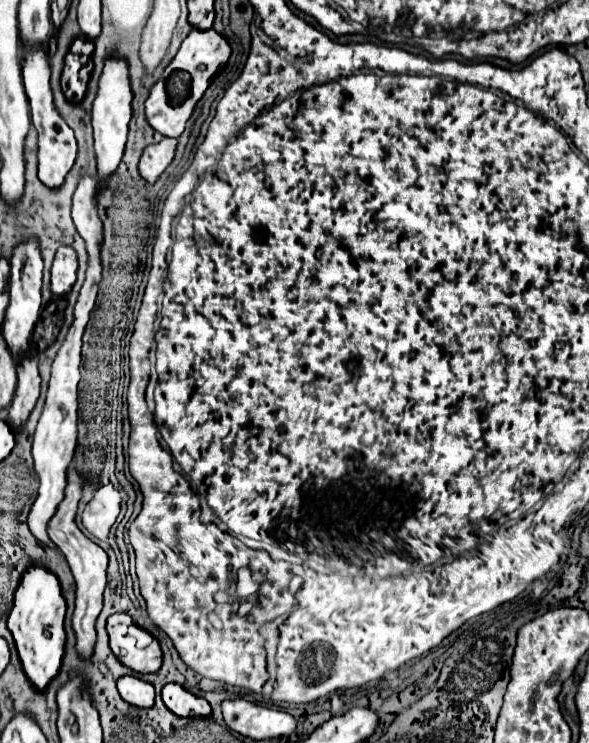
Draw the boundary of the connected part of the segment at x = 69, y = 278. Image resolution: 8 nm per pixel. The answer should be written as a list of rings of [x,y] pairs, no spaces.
[[[61,246],[55,254],[51,266],[51,294],[63,296],[69,294],[77,280],[77,254],[69,246]]]

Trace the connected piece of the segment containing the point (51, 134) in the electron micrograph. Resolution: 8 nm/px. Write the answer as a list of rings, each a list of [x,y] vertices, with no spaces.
[[[45,46],[33,48],[27,54],[23,54],[23,82],[25,82],[25,92],[29,98],[31,106],[31,122],[39,132],[39,180],[51,188],[57,190],[65,184],[65,176],[75,164],[77,156],[77,140],[73,136],[73,130],[65,124],[65,120],[59,116],[55,104],[53,104],[53,94],[49,88],[49,56]]]

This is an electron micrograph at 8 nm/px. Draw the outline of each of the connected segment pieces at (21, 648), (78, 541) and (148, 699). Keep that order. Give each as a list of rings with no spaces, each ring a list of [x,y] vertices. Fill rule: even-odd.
[[[41,566],[29,568],[29,572],[21,578],[21,586],[15,592],[15,604],[9,612],[7,626],[15,638],[17,652],[23,662],[23,672],[33,684],[37,692],[45,692],[47,686],[61,672],[63,654],[65,654],[65,598],[61,596],[59,580],[45,572]]]
[[[73,464],[69,466],[69,484],[65,488],[65,500],[59,504],[57,514],[49,522],[49,538],[55,542],[55,546],[63,552],[63,556],[69,562],[69,568],[75,576],[77,584],[77,598],[75,598],[75,614],[73,614],[73,630],[77,636],[77,654],[83,660],[91,660],[93,648],[97,642],[97,632],[95,632],[95,622],[97,616],[103,610],[103,590],[107,586],[107,552],[99,548],[93,540],[89,540],[75,524],[75,514],[77,514],[77,502],[81,498],[81,478],[75,472]]]
[[[123,676],[117,682],[117,688],[121,698],[137,708],[153,708],[155,704],[155,690],[145,680],[139,680],[135,676]]]

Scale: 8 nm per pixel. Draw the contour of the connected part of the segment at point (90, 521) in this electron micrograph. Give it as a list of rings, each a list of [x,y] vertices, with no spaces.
[[[113,484],[101,486],[81,514],[81,522],[85,530],[99,540],[107,540],[109,530],[119,516],[119,504],[121,504],[121,496],[113,488]]]

